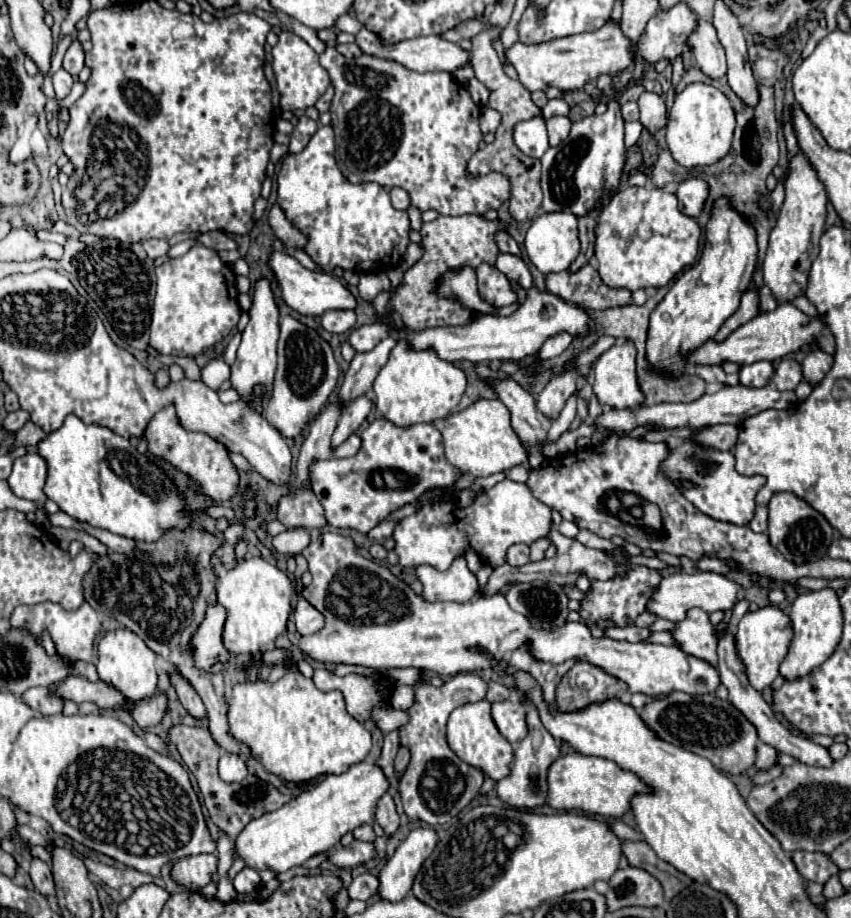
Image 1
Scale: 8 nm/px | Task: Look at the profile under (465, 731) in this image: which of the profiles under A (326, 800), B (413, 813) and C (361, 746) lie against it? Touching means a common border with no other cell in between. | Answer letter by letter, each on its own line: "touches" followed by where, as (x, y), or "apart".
A: apart
B: touches (448, 741)
C: apart

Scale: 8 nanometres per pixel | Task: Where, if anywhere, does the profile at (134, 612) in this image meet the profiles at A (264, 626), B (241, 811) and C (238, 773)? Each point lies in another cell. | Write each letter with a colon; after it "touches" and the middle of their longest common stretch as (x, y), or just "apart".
A: touches (215, 586)
B: touches (214, 739)
C: touches (235, 753)

